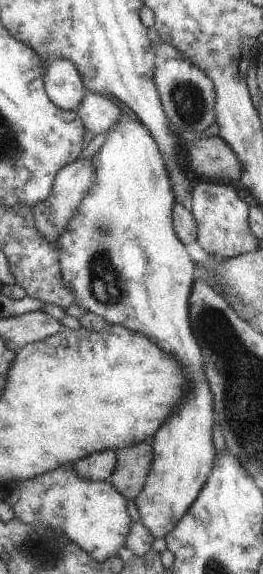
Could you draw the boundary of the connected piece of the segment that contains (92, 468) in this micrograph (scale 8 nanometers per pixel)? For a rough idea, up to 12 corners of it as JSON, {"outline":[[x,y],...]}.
{"outline":[[116,450],[96,451],[78,459],[74,471],[84,479],[110,478]]}

